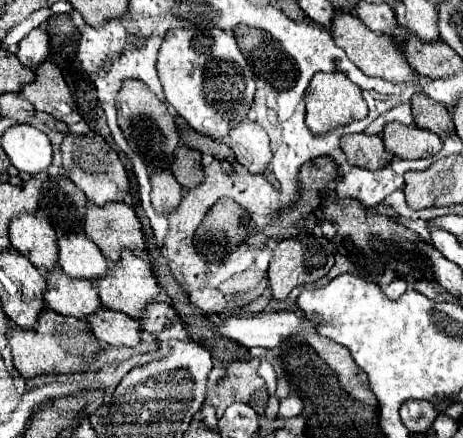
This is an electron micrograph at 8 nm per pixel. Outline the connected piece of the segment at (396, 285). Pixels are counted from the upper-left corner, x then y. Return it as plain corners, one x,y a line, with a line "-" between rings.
395,279
395,281
385,289
385,295
387,295
389,299
397,301
397,299
401,299
401,295
405,293
405,289
407,289
407,281
399,281
399,279

